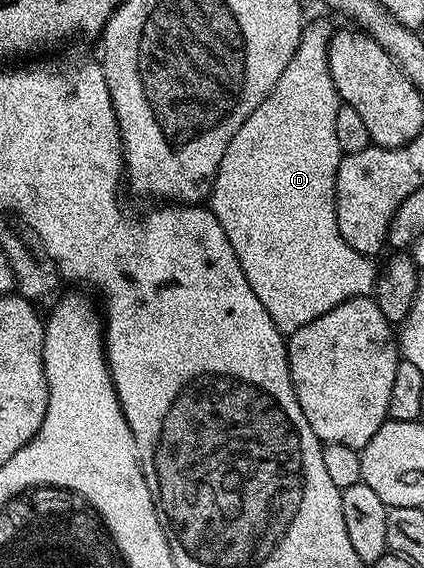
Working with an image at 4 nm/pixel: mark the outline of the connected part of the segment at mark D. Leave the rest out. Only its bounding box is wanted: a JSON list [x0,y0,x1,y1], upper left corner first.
[208,18,376,336]

